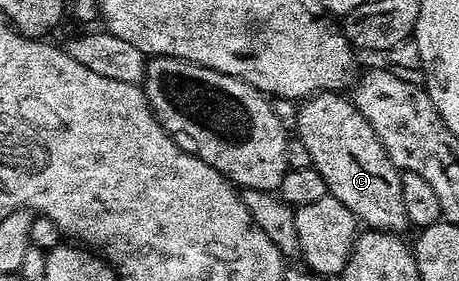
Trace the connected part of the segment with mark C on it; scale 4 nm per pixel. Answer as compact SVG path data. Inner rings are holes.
M320 92L306 99L298 107L297 137L303 141L305 148L309 148L311 165L324 178L330 197L341 200L341 204L345 204L345 208L349 208L364 227L403 232L403 229L408 229L409 223L401 200L401 171L391 163L381 140L377 140L377 132L373 132L365 116L361 116L354 101L343 97L347 96L339 92Z

